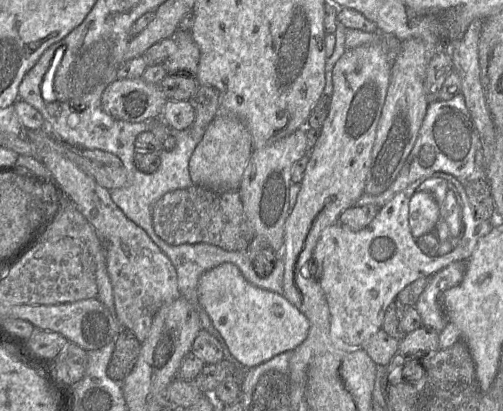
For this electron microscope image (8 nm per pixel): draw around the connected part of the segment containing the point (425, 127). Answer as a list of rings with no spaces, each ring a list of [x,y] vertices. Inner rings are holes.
[[[462,93],[450,100],[439,99],[429,103],[416,143],[396,180],[380,195],[364,193],[357,201],[356,207],[376,205],[382,208],[412,183],[437,172],[452,175],[466,186],[468,177],[476,169],[475,156],[479,143],[481,144],[479,133]]]

